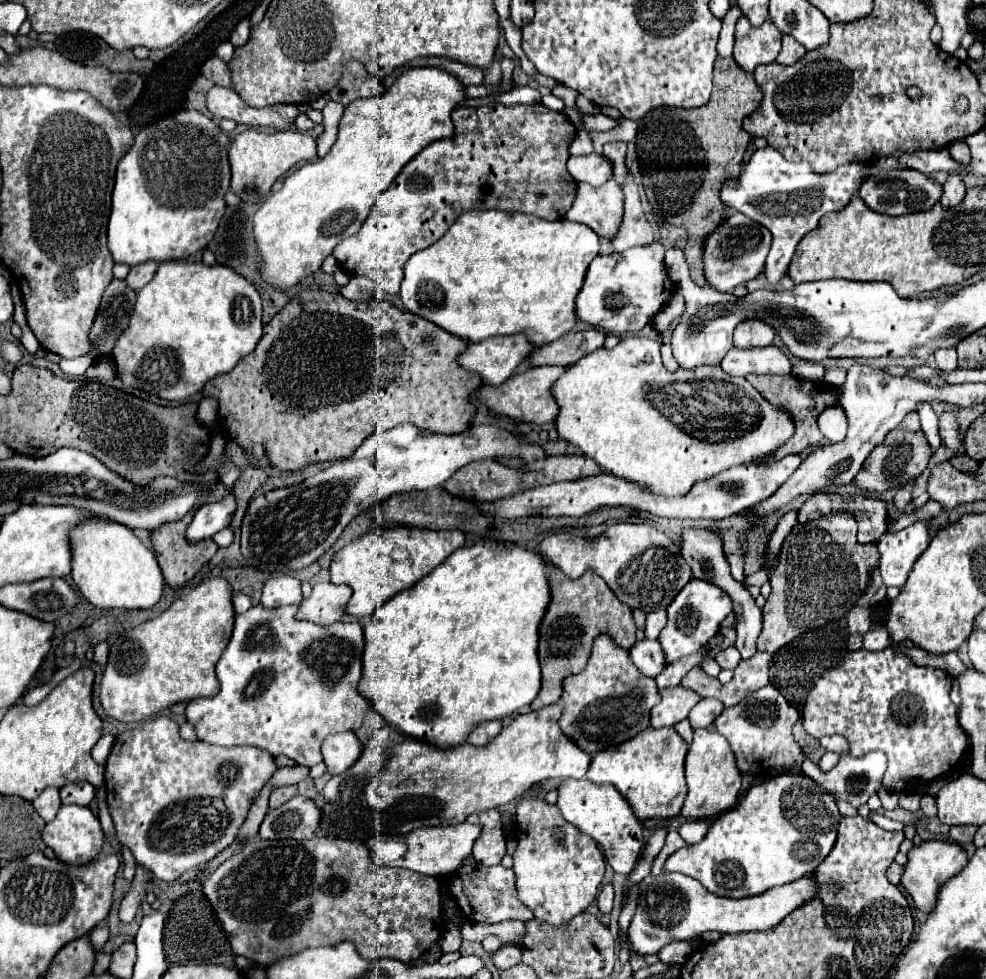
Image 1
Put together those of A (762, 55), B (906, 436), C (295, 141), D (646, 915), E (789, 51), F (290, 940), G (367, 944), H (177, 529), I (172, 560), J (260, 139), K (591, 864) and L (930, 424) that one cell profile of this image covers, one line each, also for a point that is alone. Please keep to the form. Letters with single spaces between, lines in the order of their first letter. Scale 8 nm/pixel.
A
B
C J
D
E
F G
H I
K
L

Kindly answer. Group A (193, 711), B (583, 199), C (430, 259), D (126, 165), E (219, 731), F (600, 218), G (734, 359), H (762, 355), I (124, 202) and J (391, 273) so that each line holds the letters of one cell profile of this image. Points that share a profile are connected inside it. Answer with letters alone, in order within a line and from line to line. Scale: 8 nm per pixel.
A E
B F
C
D I
G H
J

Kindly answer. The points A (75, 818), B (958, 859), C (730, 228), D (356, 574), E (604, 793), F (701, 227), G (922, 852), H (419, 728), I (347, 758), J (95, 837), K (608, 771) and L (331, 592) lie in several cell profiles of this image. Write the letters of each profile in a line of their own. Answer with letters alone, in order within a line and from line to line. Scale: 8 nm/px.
A J
B G
C
D
E
F
H
I
K
L

